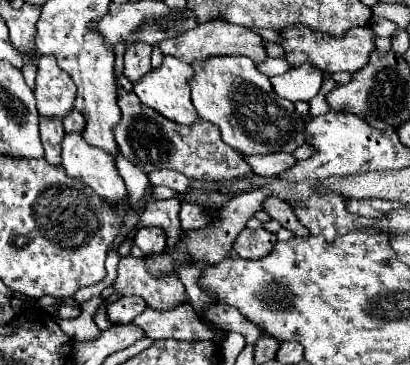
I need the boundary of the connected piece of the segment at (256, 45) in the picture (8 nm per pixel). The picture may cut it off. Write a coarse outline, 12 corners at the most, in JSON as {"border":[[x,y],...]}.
{"border":[[223,18],[161,42],[191,64],[205,56],[267,60],[265,40]]}

